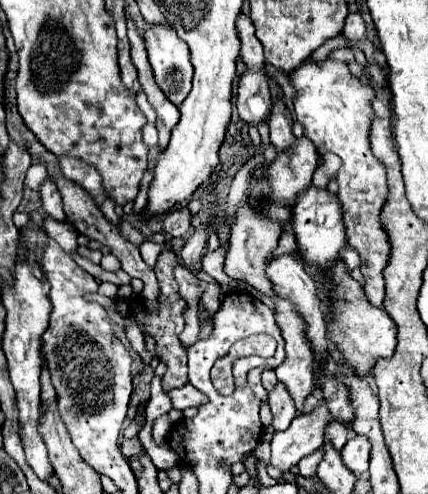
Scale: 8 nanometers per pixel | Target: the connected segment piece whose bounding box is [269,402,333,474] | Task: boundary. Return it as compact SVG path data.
M325 402L305 416L295 416L285 432L273 434L269 466L283 474L291 472L291 468L297 466L301 458L313 454L323 444L323 428L331 420L333 418L327 412Z

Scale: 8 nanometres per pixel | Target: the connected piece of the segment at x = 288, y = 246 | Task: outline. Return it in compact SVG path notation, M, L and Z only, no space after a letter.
M284 231L278 241L277 248L273 251L274 256L294 252L297 248L295 235L292 232Z

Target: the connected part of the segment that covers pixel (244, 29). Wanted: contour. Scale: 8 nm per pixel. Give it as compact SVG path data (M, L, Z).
M241 14L239 20L237 20L237 32L239 32L239 38L241 38L241 58L245 62L247 68L251 70L259 70L265 66L265 60L263 60L263 48L255 36L255 28L253 28L253 22Z

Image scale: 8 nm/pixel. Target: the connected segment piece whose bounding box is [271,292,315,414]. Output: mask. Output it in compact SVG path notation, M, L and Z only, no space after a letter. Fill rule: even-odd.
M277 292L273 294L273 304L275 304L275 320L279 322L279 328L281 328L281 334L283 334L283 340L285 340L285 352L287 352L287 358L281 366L277 366L275 374L279 378L279 382L283 382L291 394L291 398L295 400L295 408L299 414L303 414L303 404L305 404L305 398L309 394L315 392L315 384L313 384L313 354L311 354L311 344L307 340L307 334L305 334L305 320L299 316L299 312L295 312L295 306L289 302L289 300L283 300Z

